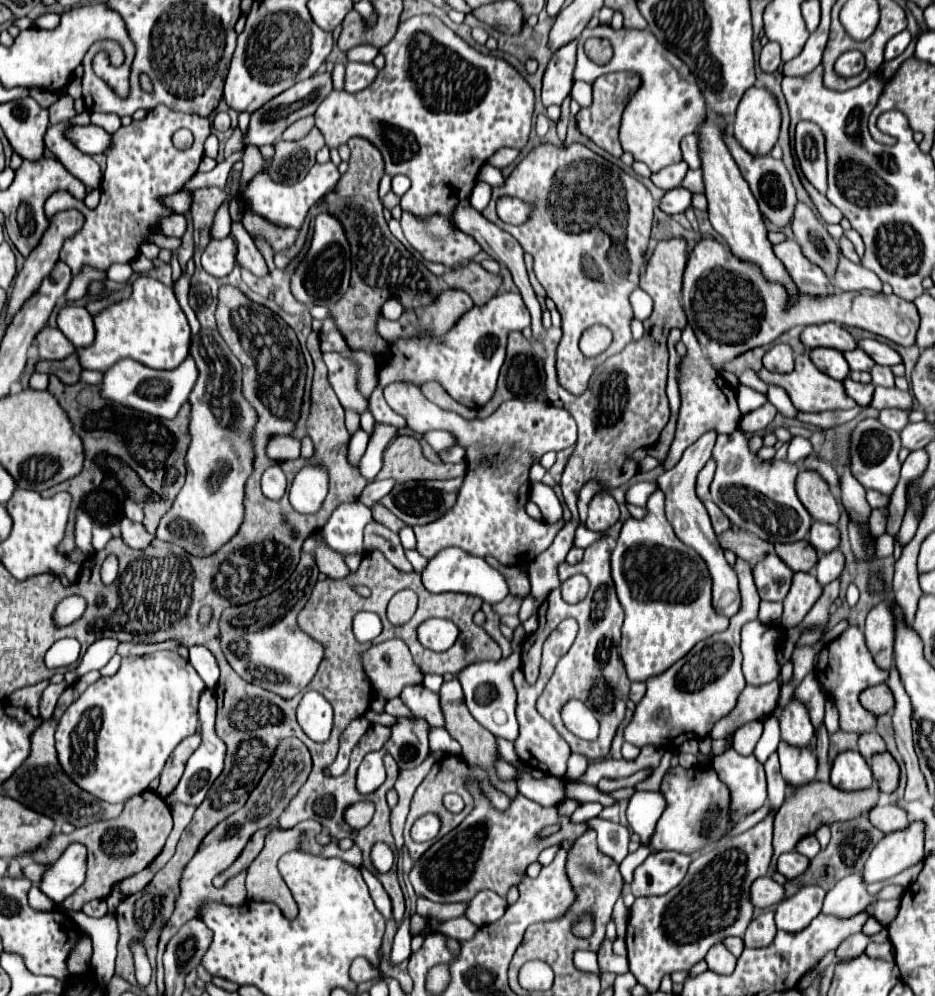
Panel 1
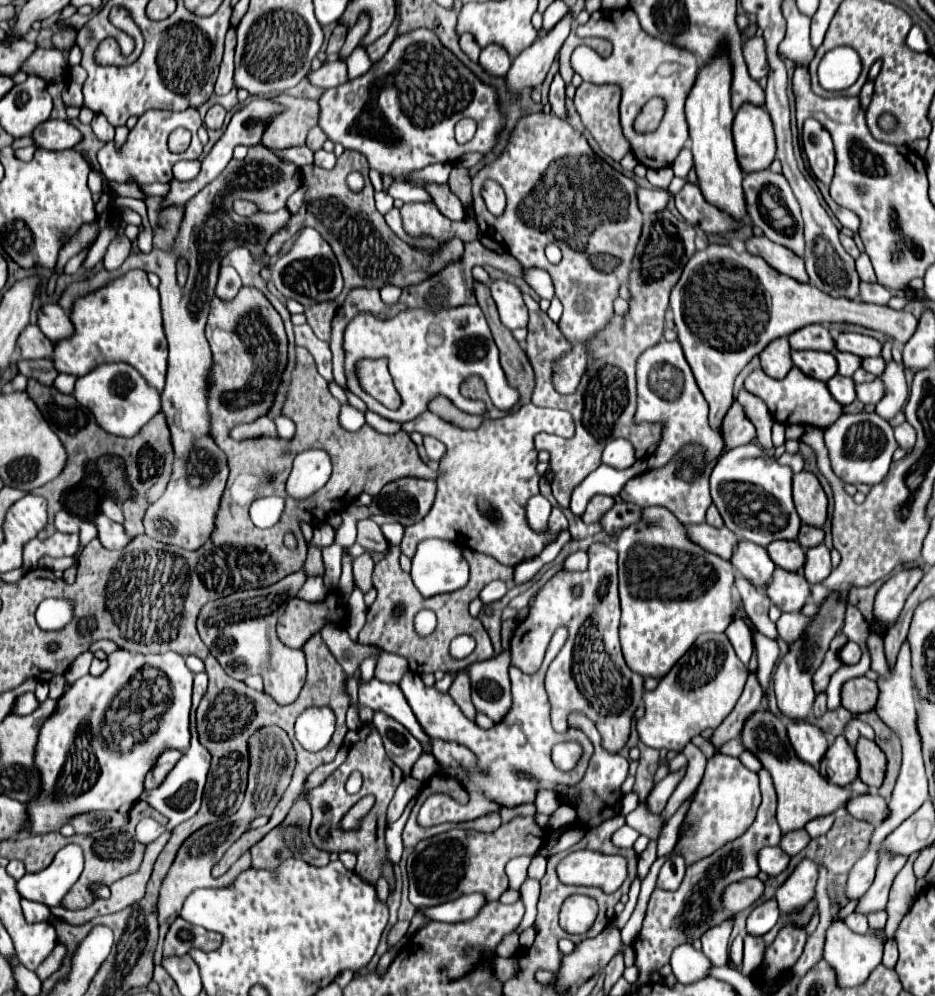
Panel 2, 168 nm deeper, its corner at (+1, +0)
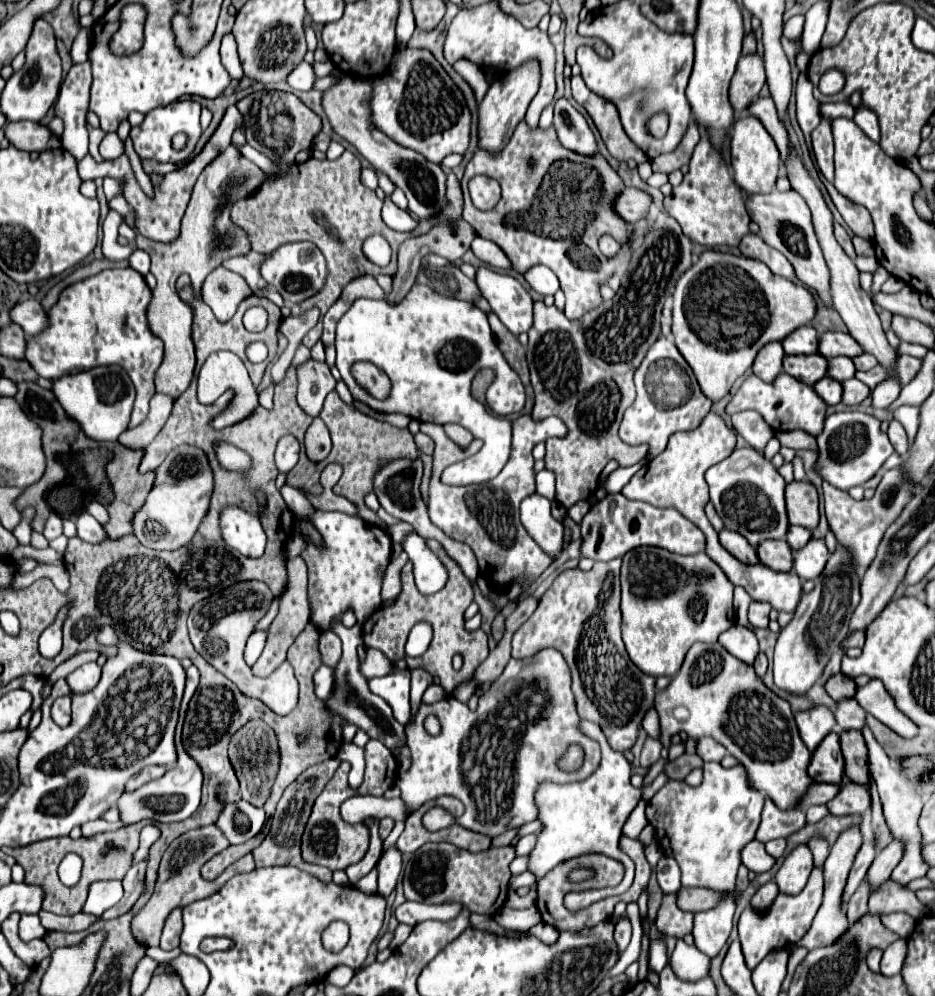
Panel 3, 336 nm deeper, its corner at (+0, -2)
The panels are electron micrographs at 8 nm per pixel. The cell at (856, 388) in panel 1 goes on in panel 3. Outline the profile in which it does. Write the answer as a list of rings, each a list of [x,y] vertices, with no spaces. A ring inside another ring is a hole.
[[[825,376],[819,380],[819,384],[813,386],[815,392],[827,402],[827,404],[839,404],[841,402],[841,384],[837,380],[831,380],[831,376]]]

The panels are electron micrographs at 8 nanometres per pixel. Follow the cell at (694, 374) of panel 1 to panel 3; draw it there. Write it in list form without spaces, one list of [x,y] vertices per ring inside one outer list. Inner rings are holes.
[[[659,338],[649,348],[645,360],[635,372],[635,386],[637,386],[637,398],[623,416],[619,436],[627,444],[647,442],[649,460],[659,456],[667,448],[671,434],[679,430],[695,430],[703,422],[703,416],[707,416],[711,410],[711,400],[703,396],[689,364],[681,358],[675,344],[667,338]]]

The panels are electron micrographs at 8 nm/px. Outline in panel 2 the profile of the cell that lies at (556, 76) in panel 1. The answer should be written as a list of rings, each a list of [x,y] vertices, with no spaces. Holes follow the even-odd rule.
[[[554,76],[554,82],[550,86],[550,106],[552,106],[552,112],[566,120],[568,118],[568,112],[566,112],[566,96],[564,96],[564,80],[562,76]]]

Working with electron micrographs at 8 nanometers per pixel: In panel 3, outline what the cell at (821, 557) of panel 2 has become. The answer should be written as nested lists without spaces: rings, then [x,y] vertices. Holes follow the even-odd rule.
[[[811,538],[805,548],[801,548],[799,552],[793,554],[793,558],[795,558],[793,570],[799,574],[799,578],[801,580],[815,580],[823,572],[825,564],[829,560],[825,540]]]

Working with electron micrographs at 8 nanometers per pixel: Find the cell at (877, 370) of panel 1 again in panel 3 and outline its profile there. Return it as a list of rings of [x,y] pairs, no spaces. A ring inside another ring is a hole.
[[[861,354],[861,356],[853,358],[853,362],[855,362],[855,368],[857,370],[871,370],[871,368],[877,366],[875,356],[871,356],[871,354]]]

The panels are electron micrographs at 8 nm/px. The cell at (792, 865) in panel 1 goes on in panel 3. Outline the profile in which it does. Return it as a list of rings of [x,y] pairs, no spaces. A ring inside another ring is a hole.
[[[751,840],[751,842],[743,848],[743,852],[741,852],[741,862],[743,862],[749,870],[761,874],[761,872],[767,872],[767,870],[773,868],[775,858],[773,858],[771,854],[767,854],[765,844],[761,844],[761,842],[757,842],[757,840]]]

